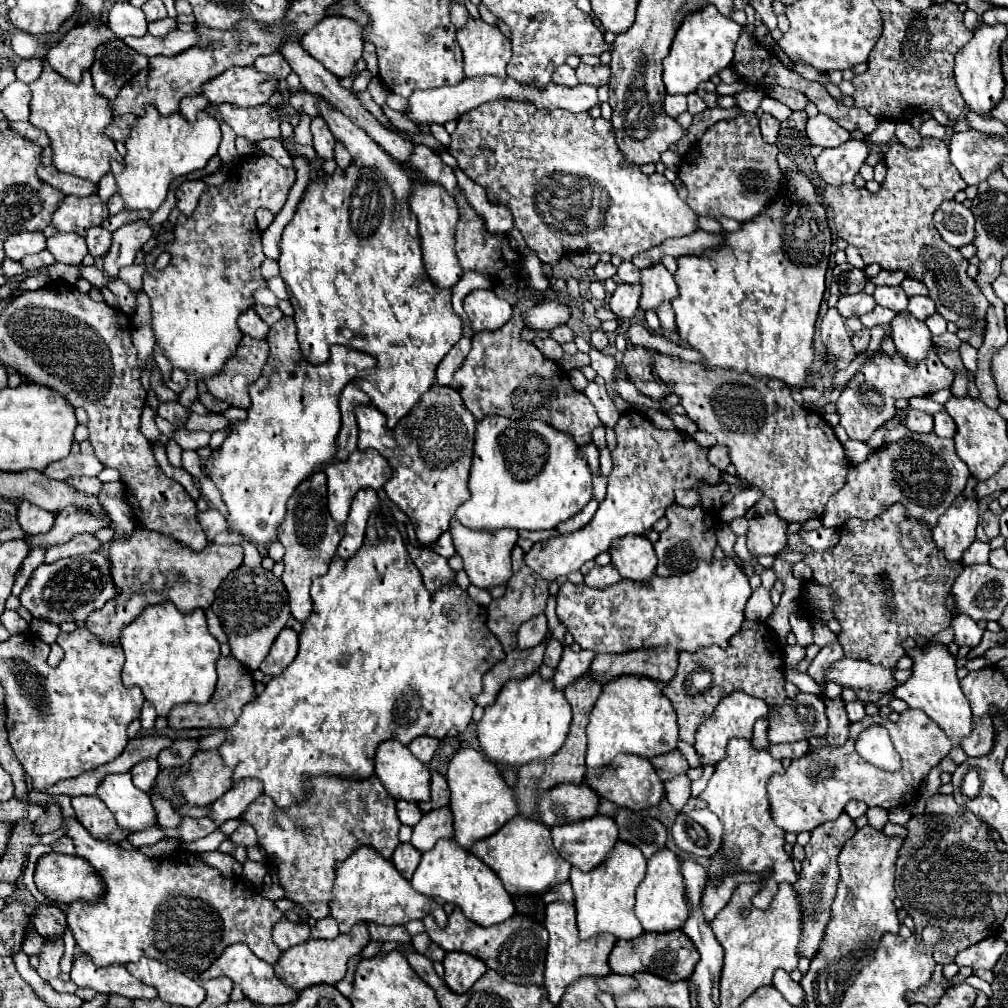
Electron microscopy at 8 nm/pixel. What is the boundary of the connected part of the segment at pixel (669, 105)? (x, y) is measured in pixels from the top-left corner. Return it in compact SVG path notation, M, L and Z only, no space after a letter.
M666 95L664 99L664 113L678 117L686 111L686 95Z

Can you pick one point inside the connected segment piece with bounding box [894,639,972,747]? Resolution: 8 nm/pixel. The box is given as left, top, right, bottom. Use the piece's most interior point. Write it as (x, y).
(933, 687)

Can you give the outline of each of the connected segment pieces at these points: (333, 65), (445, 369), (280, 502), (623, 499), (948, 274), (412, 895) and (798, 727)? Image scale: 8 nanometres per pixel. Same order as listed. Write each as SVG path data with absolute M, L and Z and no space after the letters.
M330 15L324 21L320 21L312 31L308 31L300 39L300 45L314 59L318 59L330 73L334 73L336 77L348 77L352 73L356 61L362 57L362 43L364 43L362 33L364 33L364 27L360 23L356 23L354 19Z
M462 337L462 339L452 347L452 351L446 355L446 359L440 361L440 365L438 365L438 369L436 369L436 383L440 383L440 385L450 385L454 371L462 365L462 361L466 359L466 355L468 355L468 351L470 351L470 343L472 343L470 337Z
M282 317L280 323L270 327L270 333L266 337L266 343L270 347L268 361L262 369L260 379L248 387L250 391L250 407L248 417L244 421L232 423L230 435L224 439L222 449L214 451L210 459L206 459L206 473L216 483L216 487L222 493L222 499L230 511L228 517L228 529L236 531L238 535L252 539L256 543L262 543L268 547L268 541L276 539L276 529L284 521L286 515L286 501L294 493L294 489L320 465L326 465L334 451L336 451L336 435L340 431L340 411L338 411L338 395L356 375L356 363L360 363L360 369L372 369L376 365L376 359L350 349L342 345L332 345L328 363L312 365L304 359L298 339L296 339L296 323L292 317Z
M636 409L624 411L614 431L618 445L612 451L614 467L608 477L608 493L592 517L592 523L572 535L558 535L548 541L538 541L524 555L526 565L548 581L568 575L570 571L578 571L586 561L594 559L602 551L608 551L612 541L618 537L648 533L674 503L674 491L678 487L694 489L698 483L718 485L722 481L722 471L708 461L708 449L694 441L692 435L684 435L678 429L658 429L644 413Z
M924 137L916 149L892 143L884 155L884 163L888 173L876 193L858 189L854 183L838 187L826 185L824 203L834 211L838 237L856 247L866 265L878 263L882 269L904 271L908 277L920 279L930 289L936 311L946 321L956 323L960 329L972 329L976 335L984 335L988 301L966 275L968 261L940 237L932 221L934 211L944 199L966 189L964 179L960 179L960 173L948 159L946 141Z
M370 845L358 847L352 857L340 861L336 865L336 879L330 899L330 915L338 921L340 931L348 933L350 927L358 921L374 921L380 925L404 925L412 919L424 919L424 915L434 915L440 927L446 927L444 909L432 899L416 893L390 859L378 855Z
M798 693L780 707L770 707L768 741L792 743L810 737L822 737L828 731L826 705L820 695Z

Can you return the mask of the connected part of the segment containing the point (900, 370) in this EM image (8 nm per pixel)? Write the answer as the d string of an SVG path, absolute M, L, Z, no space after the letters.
M934 347L920 363L916 363L916 369L908 367L908 363L904 363L904 357L898 351L892 355L878 351L868 357L858 369L858 373L848 381L846 389L836 401L836 413L840 415L840 425L846 429L850 439L868 441L882 423L896 415L896 399L924 397L940 389L950 389L952 381L954 373L942 363Z

